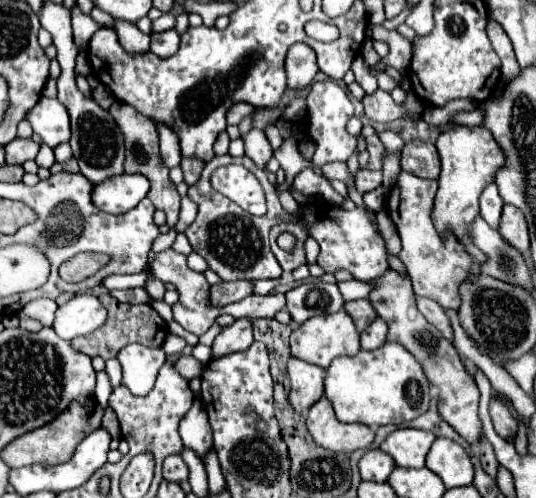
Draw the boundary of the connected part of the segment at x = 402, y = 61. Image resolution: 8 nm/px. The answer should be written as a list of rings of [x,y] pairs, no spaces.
[[[371,24],[369,29],[374,40],[385,41],[390,46],[388,56],[382,58],[382,62],[376,66],[376,70],[384,70],[386,66],[406,70],[410,66],[410,58],[412,58],[412,42],[408,38],[404,38],[398,30],[384,31],[384,27],[374,24]]]

